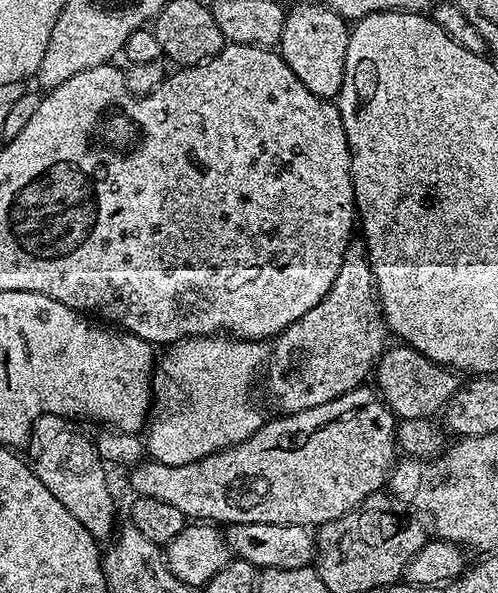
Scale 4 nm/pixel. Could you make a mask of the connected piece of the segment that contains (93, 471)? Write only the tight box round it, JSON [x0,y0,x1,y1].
[26,415,117,541]

